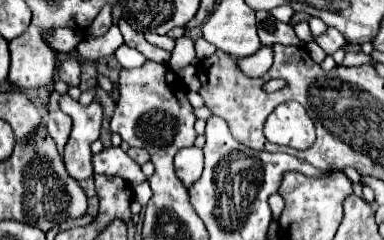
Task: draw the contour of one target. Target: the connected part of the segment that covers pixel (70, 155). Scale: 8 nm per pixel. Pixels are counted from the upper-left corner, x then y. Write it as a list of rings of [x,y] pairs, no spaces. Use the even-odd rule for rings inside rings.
[[[63,94],[59,100],[59,108],[73,118],[73,130],[71,130],[69,142],[63,152],[67,172],[77,182],[87,180],[93,176],[91,144],[101,136],[103,106],[99,102],[91,102],[89,106],[81,106],[69,94]]]

